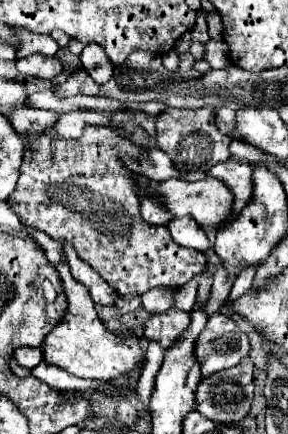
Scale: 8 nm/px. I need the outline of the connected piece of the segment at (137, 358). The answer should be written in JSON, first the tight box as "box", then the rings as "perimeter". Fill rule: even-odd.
{"box":[41,261,145,381],"perimeter":[[[61,261],[57,265],[57,271],[67,289],[67,299],[71,301],[71,309],[67,311],[67,317],[63,319],[63,323],[57,325],[45,337],[45,341],[41,345],[43,359],[51,365],[65,369],[67,373],[73,373],[73,375],[85,377],[85,379],[97,379],[97,381],[111,381],[117,377],[127,377],[135,369],[141,371],[145,365],[145,351],[139,345],[141,339],[131,329],[113,333],[99,321],[95,303],[93,303],[89,291],[71,277],[67,261]]]}

